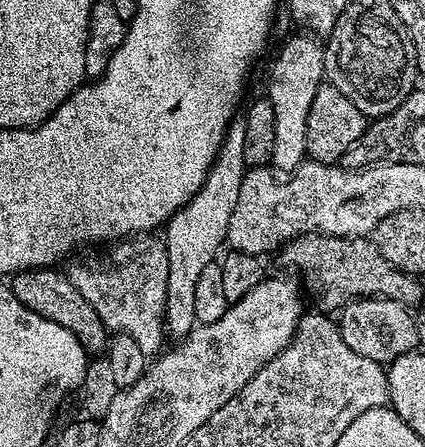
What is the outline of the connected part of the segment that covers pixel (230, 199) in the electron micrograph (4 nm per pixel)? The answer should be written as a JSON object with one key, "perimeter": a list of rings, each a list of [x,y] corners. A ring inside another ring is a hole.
{"perimeter":[[[235,119],[226,131],[222,149],[208,171],[206,182],[200,187],[200,191],[196,191],[196,195],[192,195],[187,205],[170,216],[164,226],[164,240],[168,251],[166,333],[174,336],[174,339],[187,337],[196,324],[196,283],[204,267],[215,264],[219,256],[218,248],[227,244],[229,220],[236,209],[242,177],[247,170],[244,159],[244,123],[241,119]]]}

